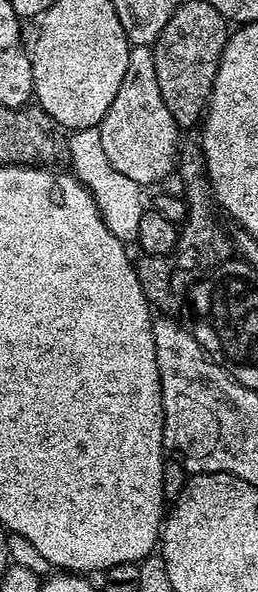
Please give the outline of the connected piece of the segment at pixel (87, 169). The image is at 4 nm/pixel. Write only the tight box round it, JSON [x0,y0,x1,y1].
[66,128,145,242]

